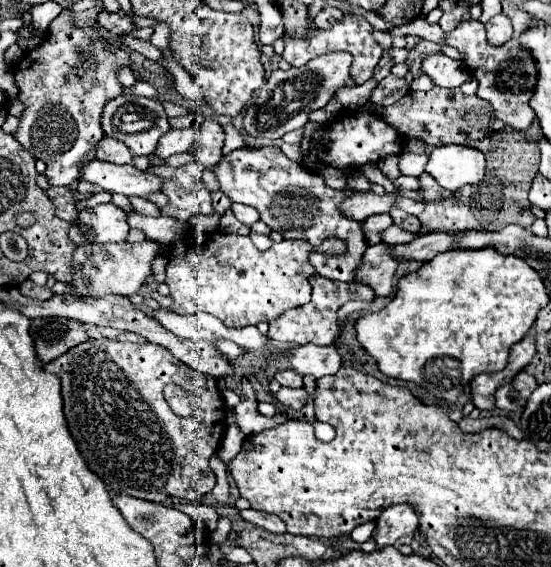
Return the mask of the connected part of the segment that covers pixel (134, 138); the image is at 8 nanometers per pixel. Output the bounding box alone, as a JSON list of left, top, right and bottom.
[101,95,171,155]

